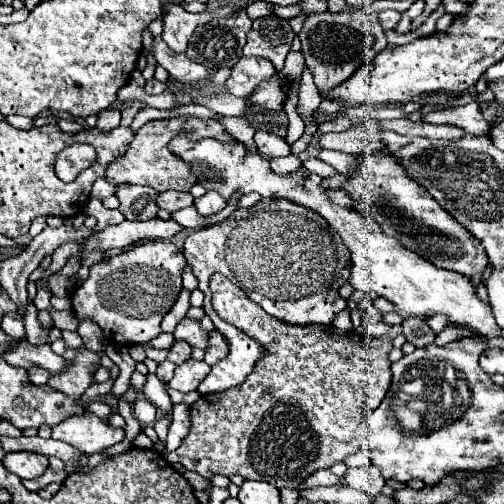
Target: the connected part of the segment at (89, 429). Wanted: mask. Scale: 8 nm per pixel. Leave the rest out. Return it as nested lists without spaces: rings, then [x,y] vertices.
[[[86,412],[82,416],[72,416],[62,424],[54,426],[52,438],[62,440],[86,454],[96,454],[122,442],[124,430],[112,428],[106,424],[106,420],[98,418],[92,412]]]

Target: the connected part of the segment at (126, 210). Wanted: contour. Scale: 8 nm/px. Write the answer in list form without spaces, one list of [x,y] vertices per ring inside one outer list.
[[[122,184],[116,188],[116,196],[120,200],[118,210],[124,214],[126,220],[150,220],[158,214],[158,192],[154,188]]]

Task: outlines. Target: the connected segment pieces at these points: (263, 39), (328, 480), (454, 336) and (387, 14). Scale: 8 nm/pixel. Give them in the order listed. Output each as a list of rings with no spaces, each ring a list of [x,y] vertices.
[[[270,14],[252,22],[252,30],[248,32],[244,46],[244,56],[266,58],[280,72],[284,68],[286,54],[290,52],[292,40],[294,32],[288,20]]]
[[[320,470],[318,474],[314,474],[312,478],[308,478],[302,486],[338,486],[340,478],[334,476],[330,470]]]
[[[446,326],[440,334],[436,334],[436,344],[438,346],[444,346],[444,344],[448,344],[448,342],[452,342],[452,340],[458,340],[458,338],[464,338],[462,334],[458,334],[458,330],[454,330],[454,326]]]
[[[384,10],[384,12],[380,12],[380,26],[384,30],[394,30],[400,18],[402,18],[400,12],[396,12],[396,10]]]

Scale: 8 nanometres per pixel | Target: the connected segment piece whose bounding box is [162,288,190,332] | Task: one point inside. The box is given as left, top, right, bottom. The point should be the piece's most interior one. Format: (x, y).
(179, 310)

